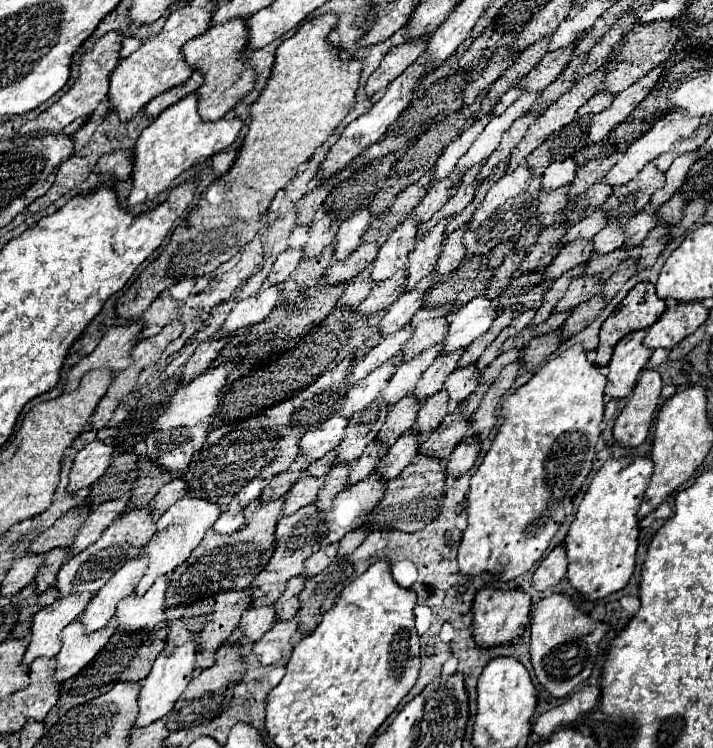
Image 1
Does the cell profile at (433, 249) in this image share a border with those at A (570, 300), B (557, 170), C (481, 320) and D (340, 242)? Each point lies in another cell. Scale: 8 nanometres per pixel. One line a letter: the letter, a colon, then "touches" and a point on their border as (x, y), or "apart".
A: apart
B: apart
C: apart
D: apart

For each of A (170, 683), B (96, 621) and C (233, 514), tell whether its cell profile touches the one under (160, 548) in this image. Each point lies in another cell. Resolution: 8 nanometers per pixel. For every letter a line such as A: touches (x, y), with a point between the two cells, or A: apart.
A: apart
B: touches (143, 573)
C: touches (216, 518)

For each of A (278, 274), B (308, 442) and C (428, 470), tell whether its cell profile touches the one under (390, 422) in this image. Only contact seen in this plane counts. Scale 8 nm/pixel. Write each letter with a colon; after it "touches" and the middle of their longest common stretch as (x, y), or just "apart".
A: apart
B: apart
C: apart

